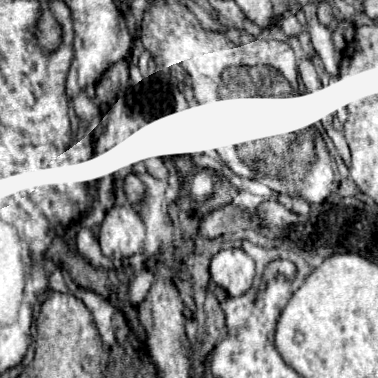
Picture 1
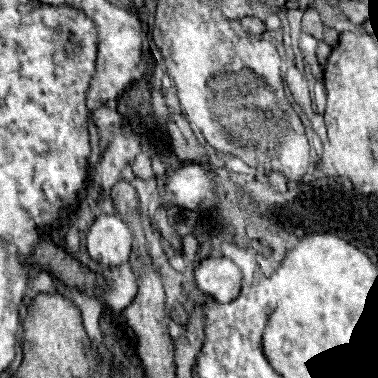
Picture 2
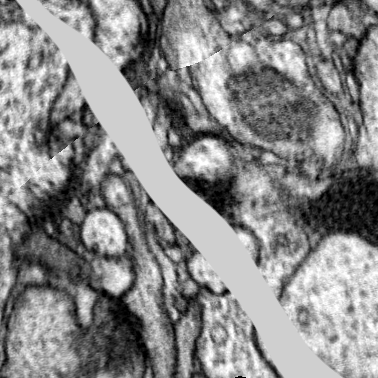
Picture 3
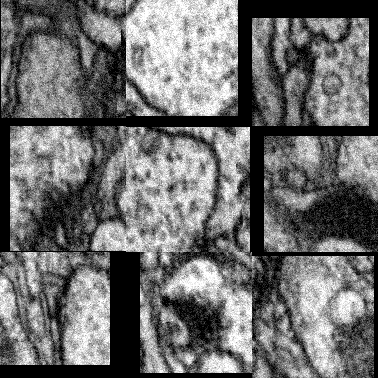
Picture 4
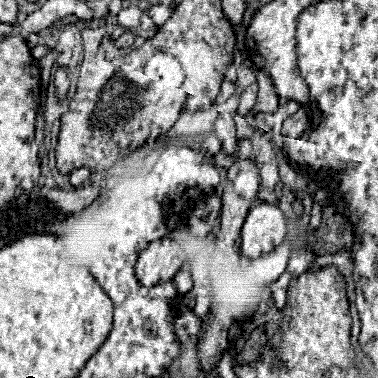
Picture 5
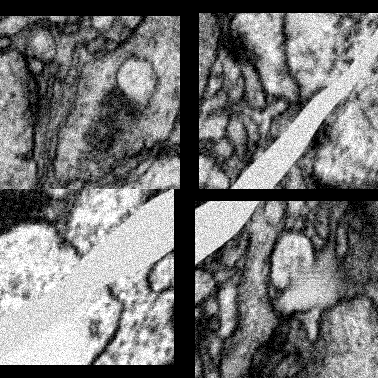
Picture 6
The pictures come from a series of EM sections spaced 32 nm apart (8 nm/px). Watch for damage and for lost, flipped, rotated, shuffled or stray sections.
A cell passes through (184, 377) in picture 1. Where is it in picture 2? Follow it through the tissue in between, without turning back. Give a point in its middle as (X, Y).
(147, 316)

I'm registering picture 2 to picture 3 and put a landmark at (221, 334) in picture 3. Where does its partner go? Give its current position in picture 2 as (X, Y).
(224, 345)

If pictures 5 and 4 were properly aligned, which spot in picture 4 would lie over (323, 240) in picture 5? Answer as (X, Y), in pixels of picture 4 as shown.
(43, 0)

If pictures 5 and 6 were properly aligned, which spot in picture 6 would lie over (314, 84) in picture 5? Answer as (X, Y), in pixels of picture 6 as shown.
(304, 84)

